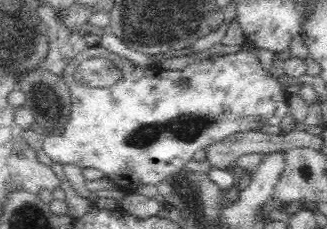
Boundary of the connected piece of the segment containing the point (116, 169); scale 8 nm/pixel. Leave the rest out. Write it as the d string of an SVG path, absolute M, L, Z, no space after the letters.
M86 48L82 49L79 53L72 54L70 53L69 58L67 60L66 67L64 67L64 71L62 72L61 78L62 81L68 86L71 100L72 100L72 118L70 119L69 125L64 129L64 133L59 136L56 135L45 135L46 129L40 129L39 132L42 135L42 144L40 147L44 149L46 155L50 157L52 162L56 163L70 163L73 165L77 165L80 168L96 168L103 172L104 176L109 178L112 183L115 183L120 187L120 193L130 192L134 188L140 185L157 185L157 183L166 177L170 177L170 175L184 169L184 165L192 160L194 153L202 148L206 149L210 144L216 143L216 141L220 141L228 135L232 135L237 131L242 130L260 130L265 126L278 126L282 123L282 119L288 114L288 98L289 95L282 85L276 81L274 76L266 73L263 67L260 64L260 60L254 51L248 50L240 50L233 54L222 54L219 57L210 57L208 59L200 59L200 61L192 61L192 63L188 63L186 67L183 69L176 70L167 70L158 67L152 67L149 69L144 69L142 66L136 66L132 61L128 60L126 57L122 57L122 55L118 55L116 53L110 53L110 60L116 64L116 66L120 66L122 68L122 74L124 77L120 79L120 83L116 83L116 85L112 85L112 87L86 87L84 85L78 85L75 82L75 74L76 68L78 64L82 61L82 59L88 59L90 57L90 53L86 53Z

